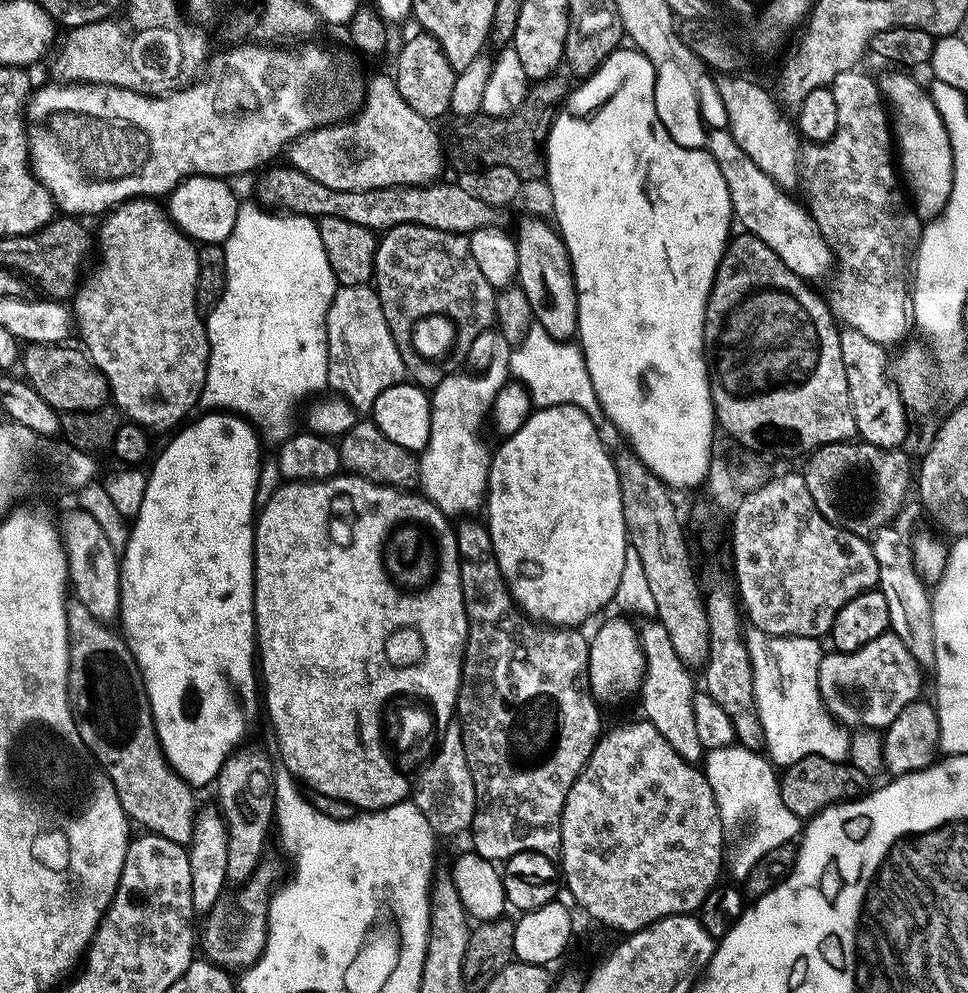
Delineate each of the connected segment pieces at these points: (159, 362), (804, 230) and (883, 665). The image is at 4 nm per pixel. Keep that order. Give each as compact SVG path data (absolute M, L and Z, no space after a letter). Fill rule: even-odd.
M133 198L125 200L122 204L117 204L103 217L104 225L98 232L98 252L104 259L104 265L93 276L88 286L84 285L75 293L76 308L74 307L74 316L78 324L78 336L84 339L83 347L86 349L86 355L105 378L108 379L108 391L115 407L131 423L140 425L141 429L148 428L172 428L185 419L184 415L200 404L200 395L206 382L208 373L208 329L201 313L196 306L196 283L198 282L198 248L189 237L185 236L175 224L172 223L168 214L158 205L157 201L152 198Z
M727 127L712 128L708 134L708 153L718 162L718 170L722 170L722 178L726 178L726 190L730 190L732 215L735 223L751 236L762 238L778 258L782 258L791 272L804 282L820 280L834 268L834 255L824 235L818 230L816 223L811 220L810 213L803 203L795 204L789 193L775 184L768 174L759 168L738 146Z
M894 635L879 636L857 652L836 652L820 661L820 699L832 719L848 730L883 730L920 692L922 670Z

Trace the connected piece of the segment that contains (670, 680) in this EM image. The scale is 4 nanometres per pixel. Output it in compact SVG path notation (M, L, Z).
M652 622L642 632L644 682L640 685L639 695L652 700L644 708L647 723L652 724L674 746L674 750L688 764L696 766L705 759L706 750L698 738L698 726L694 726L694 710L692 709L692 676L689 669L680 660L670 642L670 634L658 622Z

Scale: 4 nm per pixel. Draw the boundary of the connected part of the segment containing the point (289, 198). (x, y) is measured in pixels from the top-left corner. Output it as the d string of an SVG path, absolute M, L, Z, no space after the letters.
M269 167L263 173L265 176L260 180L259 199L270 204L282 204L286 207L283 209L297 216L346 218L346 222L358 222L358 226L373 230L387 230L399 224L421 224L434 230L461 234L501 223L501 209L491 208L478 199L475 191L468 189L467 192L460 184L395 184L392 188L371 188L365 192L330 190L330 186L314 182L314 178L302 174L294 167L283 167Z

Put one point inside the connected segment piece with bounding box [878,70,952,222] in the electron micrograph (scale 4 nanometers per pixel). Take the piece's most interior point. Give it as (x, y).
(924, 153)

